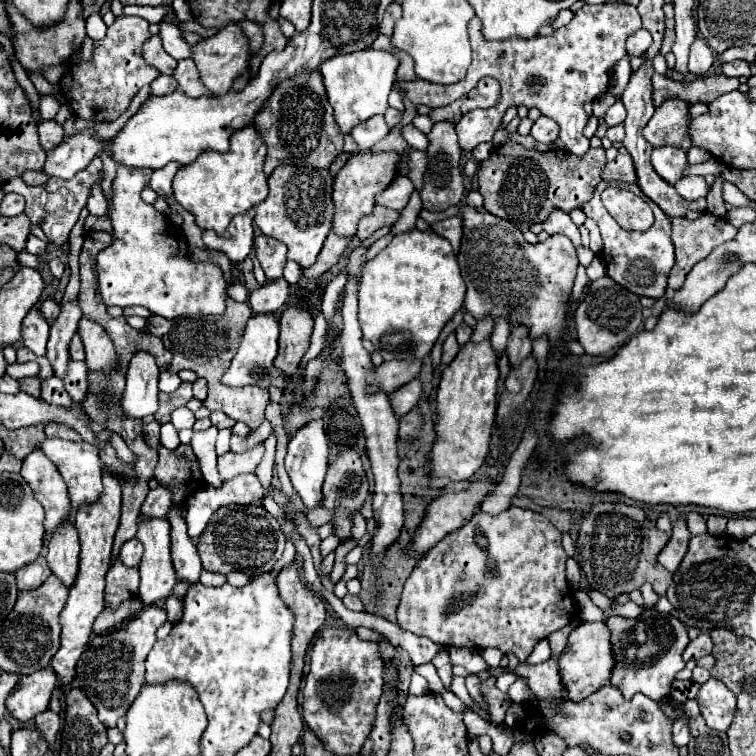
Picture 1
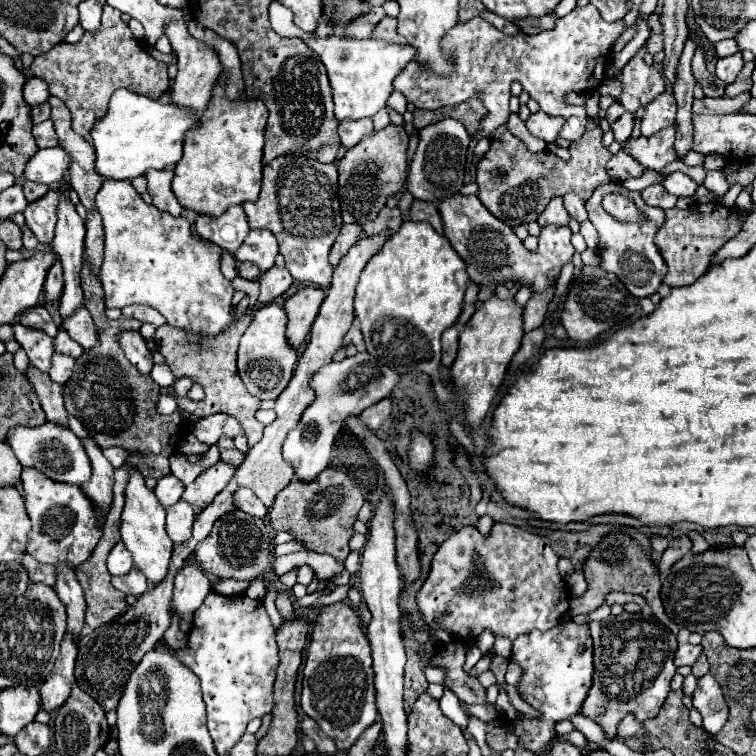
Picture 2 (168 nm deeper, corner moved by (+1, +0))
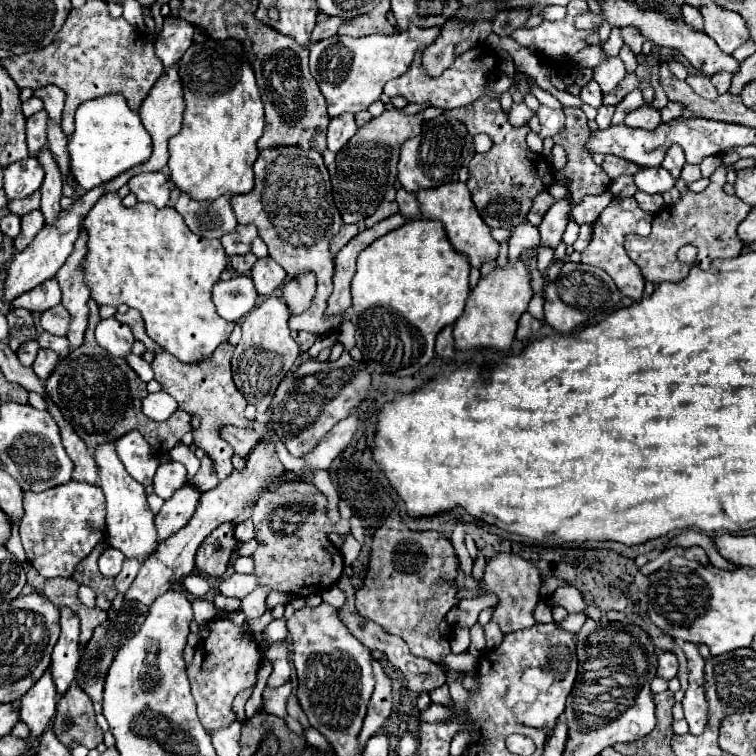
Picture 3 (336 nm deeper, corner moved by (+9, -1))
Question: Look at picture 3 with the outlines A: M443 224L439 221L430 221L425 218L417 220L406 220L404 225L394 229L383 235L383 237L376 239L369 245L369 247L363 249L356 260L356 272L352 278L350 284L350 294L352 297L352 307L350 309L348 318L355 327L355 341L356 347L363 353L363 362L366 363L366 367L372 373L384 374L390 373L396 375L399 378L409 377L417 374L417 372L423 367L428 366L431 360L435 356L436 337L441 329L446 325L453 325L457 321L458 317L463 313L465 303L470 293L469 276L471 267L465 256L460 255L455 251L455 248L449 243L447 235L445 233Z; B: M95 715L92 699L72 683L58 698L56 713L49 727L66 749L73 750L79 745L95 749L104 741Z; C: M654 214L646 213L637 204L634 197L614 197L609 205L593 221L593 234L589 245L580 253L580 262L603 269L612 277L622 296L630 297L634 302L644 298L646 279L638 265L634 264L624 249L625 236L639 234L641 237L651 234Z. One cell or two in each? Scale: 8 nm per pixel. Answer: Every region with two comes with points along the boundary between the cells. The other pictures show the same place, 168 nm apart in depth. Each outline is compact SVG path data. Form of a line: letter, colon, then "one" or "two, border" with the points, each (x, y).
A: one
B: one
C: one

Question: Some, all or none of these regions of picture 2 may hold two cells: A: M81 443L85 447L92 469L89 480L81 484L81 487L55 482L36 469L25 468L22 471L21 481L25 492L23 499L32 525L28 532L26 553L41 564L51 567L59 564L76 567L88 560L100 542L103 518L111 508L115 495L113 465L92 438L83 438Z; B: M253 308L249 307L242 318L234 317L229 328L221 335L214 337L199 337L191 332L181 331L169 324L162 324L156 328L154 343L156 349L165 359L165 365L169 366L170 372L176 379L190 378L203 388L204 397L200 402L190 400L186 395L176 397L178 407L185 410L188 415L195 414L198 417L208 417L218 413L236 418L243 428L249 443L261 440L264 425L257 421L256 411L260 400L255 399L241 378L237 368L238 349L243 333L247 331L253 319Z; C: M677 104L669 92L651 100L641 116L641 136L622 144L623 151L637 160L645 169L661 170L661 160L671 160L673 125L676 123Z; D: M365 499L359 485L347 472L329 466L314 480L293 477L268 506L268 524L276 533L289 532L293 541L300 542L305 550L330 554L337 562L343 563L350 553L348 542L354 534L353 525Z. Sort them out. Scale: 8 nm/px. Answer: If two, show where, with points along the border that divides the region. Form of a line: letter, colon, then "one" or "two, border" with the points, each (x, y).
A: two, border (81, 487), (93, 503), (102, 518)
B: one
C: two, border (672, 126), (664, 127), (648, 136), (641, 135)
D: one

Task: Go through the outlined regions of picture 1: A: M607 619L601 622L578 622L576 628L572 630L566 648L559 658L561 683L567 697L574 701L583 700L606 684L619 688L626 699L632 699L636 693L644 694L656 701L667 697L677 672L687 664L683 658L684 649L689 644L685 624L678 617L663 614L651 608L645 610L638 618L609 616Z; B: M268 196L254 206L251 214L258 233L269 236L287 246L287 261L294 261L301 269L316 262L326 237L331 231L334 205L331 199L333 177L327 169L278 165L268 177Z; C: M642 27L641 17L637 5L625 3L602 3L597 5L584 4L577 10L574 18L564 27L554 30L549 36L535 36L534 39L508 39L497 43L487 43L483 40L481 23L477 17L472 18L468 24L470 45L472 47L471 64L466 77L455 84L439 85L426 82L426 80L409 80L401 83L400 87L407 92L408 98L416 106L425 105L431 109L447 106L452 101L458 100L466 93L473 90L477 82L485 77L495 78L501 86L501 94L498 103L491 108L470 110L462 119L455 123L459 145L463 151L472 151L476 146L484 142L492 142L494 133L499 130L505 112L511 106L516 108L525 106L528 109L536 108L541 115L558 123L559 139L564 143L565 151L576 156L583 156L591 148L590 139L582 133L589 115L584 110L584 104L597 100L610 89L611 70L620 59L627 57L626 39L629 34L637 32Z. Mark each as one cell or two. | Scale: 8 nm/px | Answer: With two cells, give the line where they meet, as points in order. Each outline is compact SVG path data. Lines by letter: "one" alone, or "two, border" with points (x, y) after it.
A: two, border (604, 619), (611, 632), (614, 658), (609, 683)
B: one
C: one

